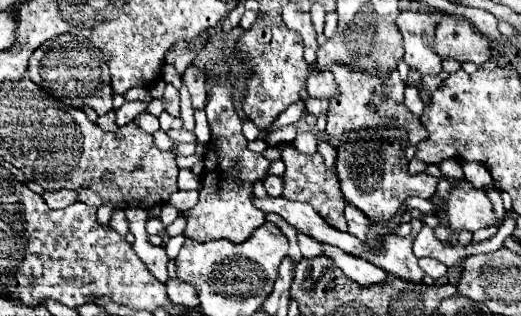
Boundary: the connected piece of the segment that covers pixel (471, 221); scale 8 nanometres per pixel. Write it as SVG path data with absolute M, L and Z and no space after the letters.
M458 179L456 185L450 187L448 199L434 195L430 203L434 205L434 215L440 217L444 213L448 219L448 225L438 223L438 227L434 229L434 235L442 243L448 243L452 233L460 233L464 229L474 233L478 229L496 225L498 221L488 195L480 189L474 189L464 179Z

